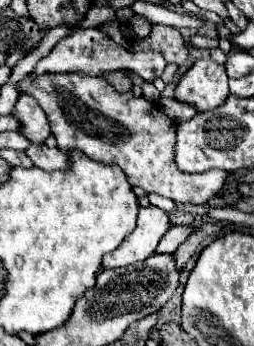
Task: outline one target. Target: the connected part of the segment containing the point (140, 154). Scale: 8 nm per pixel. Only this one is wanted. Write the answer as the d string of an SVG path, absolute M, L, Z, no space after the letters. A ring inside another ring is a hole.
M42 74L26 76L16 84L20 94L30 94L38 100L40 108L46 112L50 122L50 132L58 140L58 148L70 152L74 148L82 150L96 162L118 164L132 186L140 186L146 192L156 192L170 200L206 204L216 196L230 172L208 170L202 174L186 174L174 166L174 142L176 132L172 120L156 108L158 104L146 100L144 96L134 96L130 92L114 90L104 76L88 74Z

